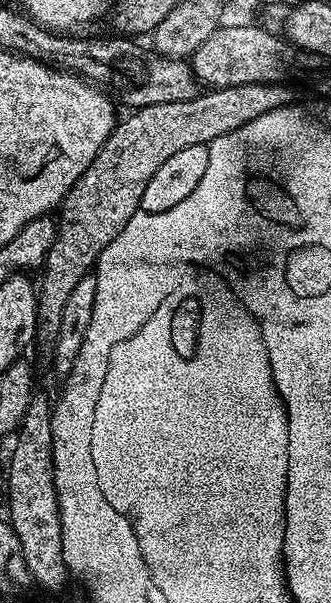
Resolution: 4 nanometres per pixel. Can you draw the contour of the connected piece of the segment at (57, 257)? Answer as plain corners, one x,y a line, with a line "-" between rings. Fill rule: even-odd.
284,82
272,84
240,84
232,88
210,88
200,92
192,100
180,100
172,104
152,104
139,110
131,109
126,119
119,121
108,140
96,152
96,160
84,168
84,176
72,184
72,188
62,201
56,214
58,231
56,240
52,240
52,248
48,248
46,260
40,267
42,283
37,283
38,292
38,332
36,335
37,345
53,347
56,336
60,332
60,319
64,313
64,303
67,302
72,288
76,288
79,280
84,280
97,267
100,252
120,236
120,228
132,220
137,210
142,209
142,197
144,188
148,188
148,180
160,172
160,164
168,160
168,156
176,156
176,152
183,148
192,148
192,144
209,146
216,136
224,136
228,132
236,132
236,128
244,128
248,120
256,120
256,116
264,116
264,112
276,112
276,108
295,105
295,87

